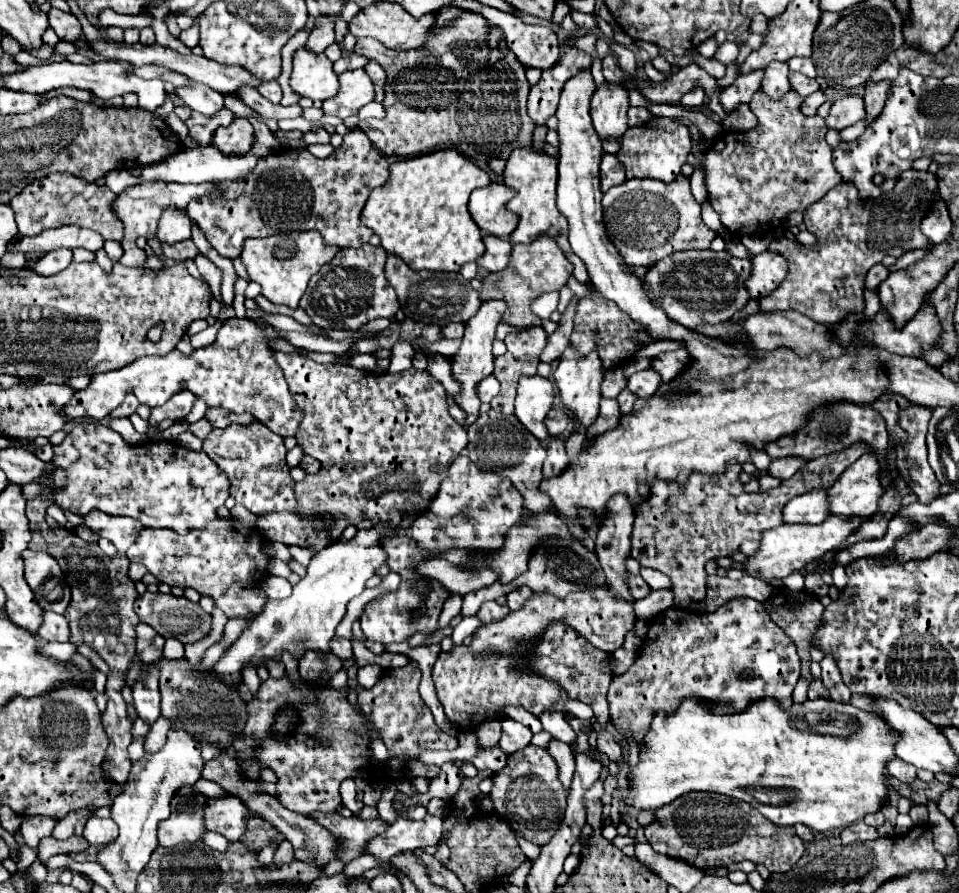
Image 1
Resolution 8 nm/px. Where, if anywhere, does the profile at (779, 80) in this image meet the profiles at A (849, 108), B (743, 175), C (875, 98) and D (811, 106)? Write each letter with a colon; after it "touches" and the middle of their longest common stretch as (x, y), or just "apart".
A: apart
B: touches (770, 97)
C: apart
D: apart

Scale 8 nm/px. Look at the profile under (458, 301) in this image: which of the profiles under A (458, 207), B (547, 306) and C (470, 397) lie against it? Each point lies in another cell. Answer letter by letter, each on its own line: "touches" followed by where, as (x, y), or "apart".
A: touches (420, 270)
B: apart
C: touches (474, 314)

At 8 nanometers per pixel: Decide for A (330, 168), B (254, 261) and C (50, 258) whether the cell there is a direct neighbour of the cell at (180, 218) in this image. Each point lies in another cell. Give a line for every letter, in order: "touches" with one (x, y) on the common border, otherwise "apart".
A: touches (188, 216)
B: apart
C: apart

